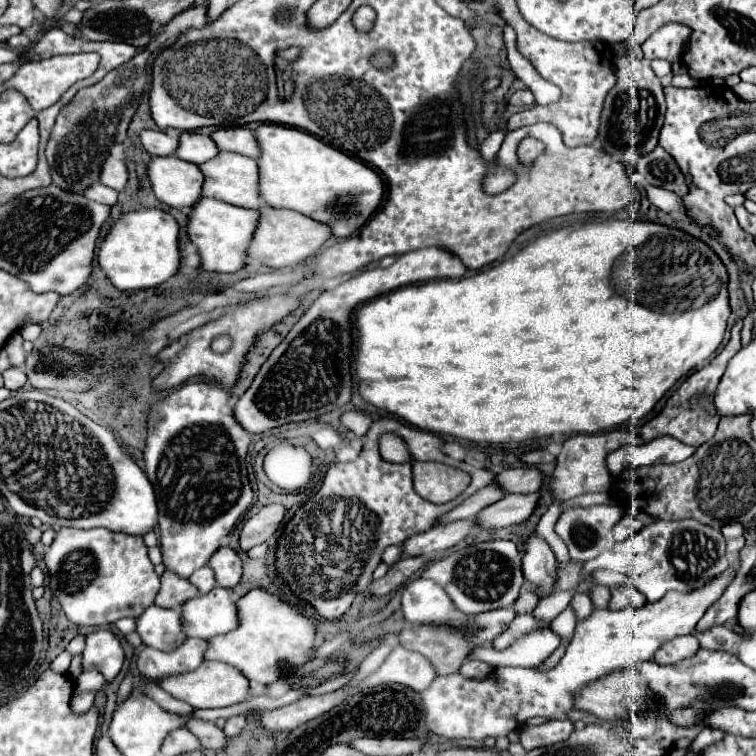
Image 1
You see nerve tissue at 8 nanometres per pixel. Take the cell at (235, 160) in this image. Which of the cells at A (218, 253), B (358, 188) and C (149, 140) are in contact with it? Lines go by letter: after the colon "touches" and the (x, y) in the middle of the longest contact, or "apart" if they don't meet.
A: touches (228, 203)
B: touches (258, 181)
C: apart

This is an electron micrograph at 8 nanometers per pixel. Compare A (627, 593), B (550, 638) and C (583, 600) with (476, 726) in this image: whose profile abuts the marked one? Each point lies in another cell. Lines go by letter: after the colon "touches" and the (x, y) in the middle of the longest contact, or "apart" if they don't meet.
A: touches (627, 607)
B: touches (517, 666)
C: touches (585, 616)

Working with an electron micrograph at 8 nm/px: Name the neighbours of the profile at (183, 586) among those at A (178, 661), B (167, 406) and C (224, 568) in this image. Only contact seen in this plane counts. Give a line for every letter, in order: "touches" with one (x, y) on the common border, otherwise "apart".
A: apart
B: touches (176, 574)
C: apart

